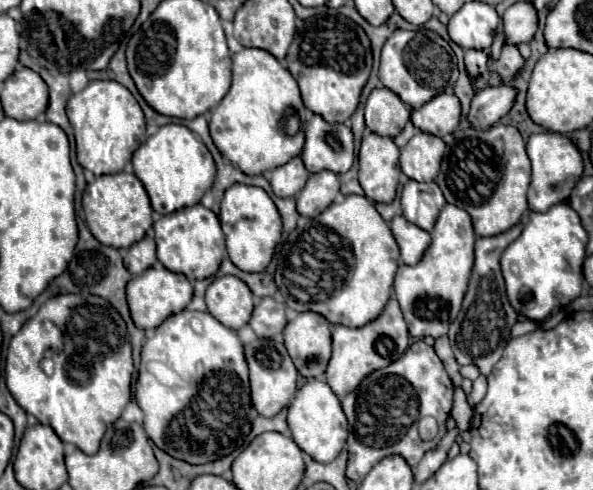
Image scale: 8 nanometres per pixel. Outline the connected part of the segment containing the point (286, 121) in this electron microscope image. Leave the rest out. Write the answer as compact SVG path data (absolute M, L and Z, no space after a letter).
M244 48L232 56L232 86L212 110L210 136L220 154L244 174L256 176L274 170L304 148L306 106L292 74L266 50Z

